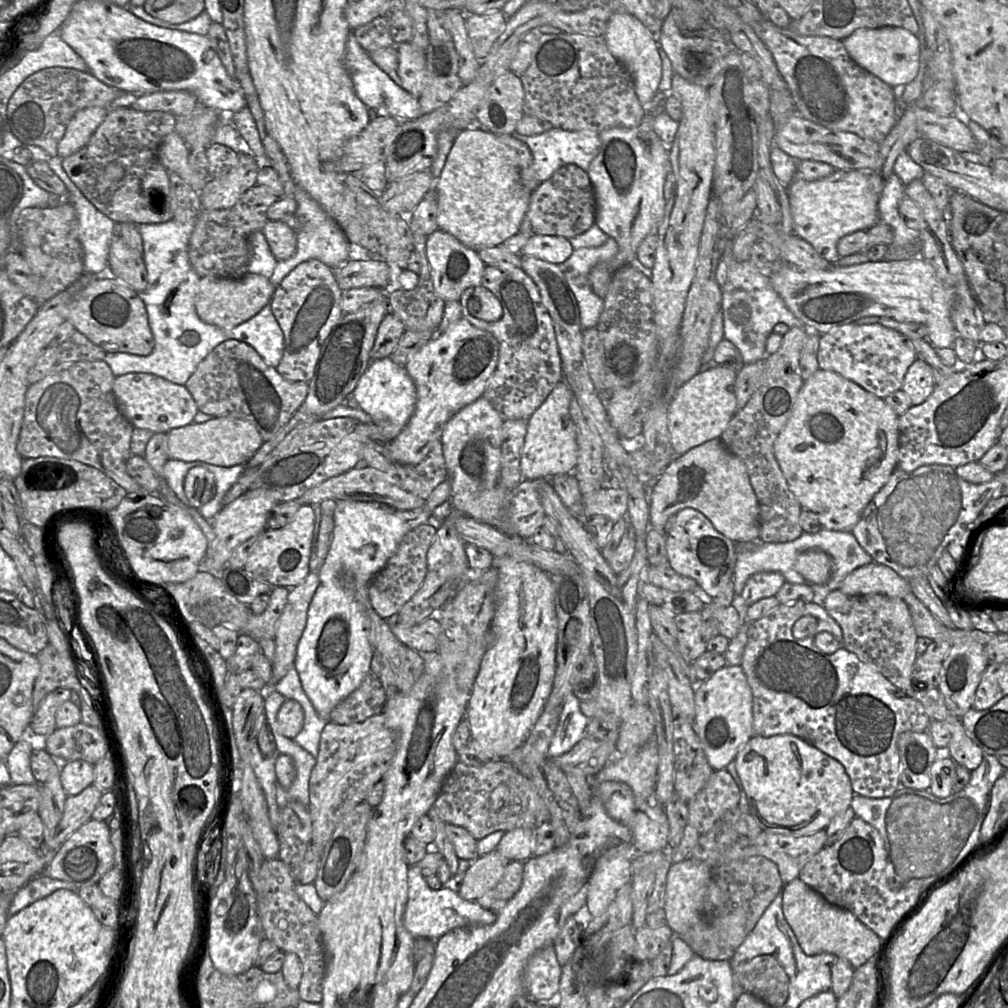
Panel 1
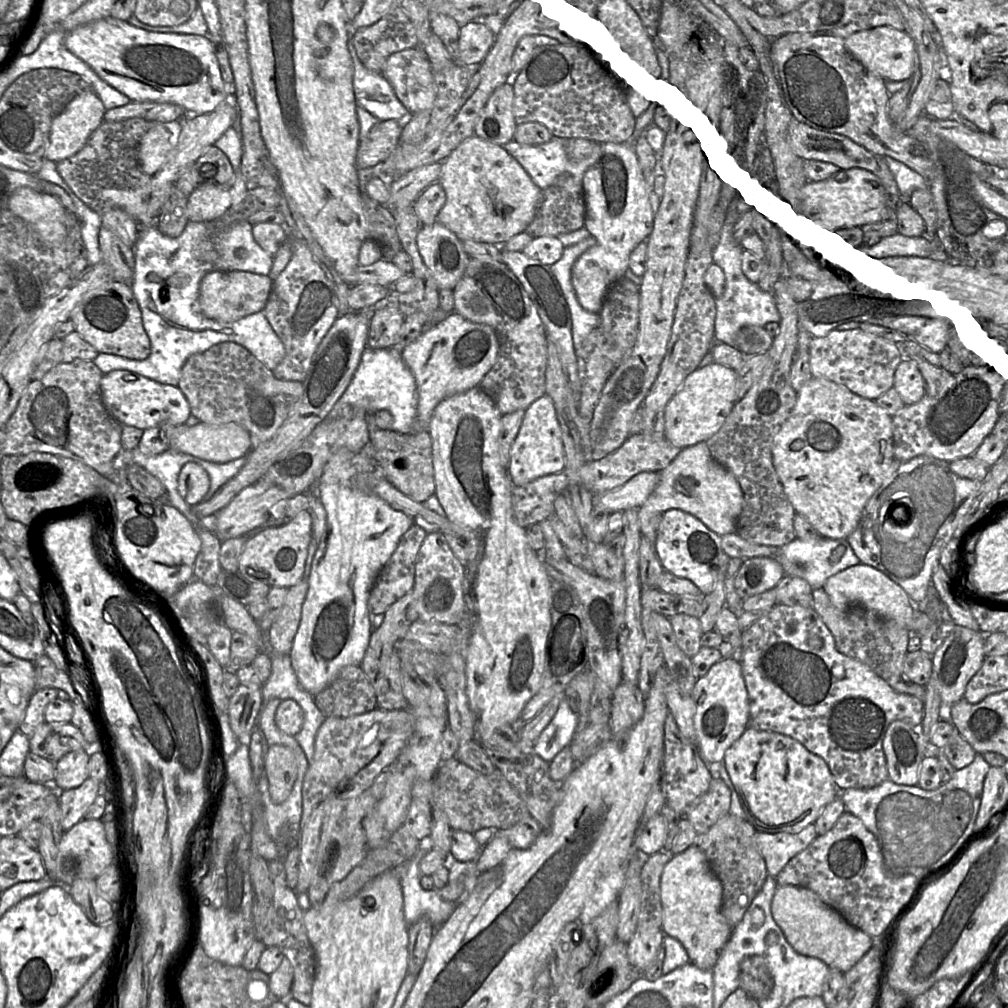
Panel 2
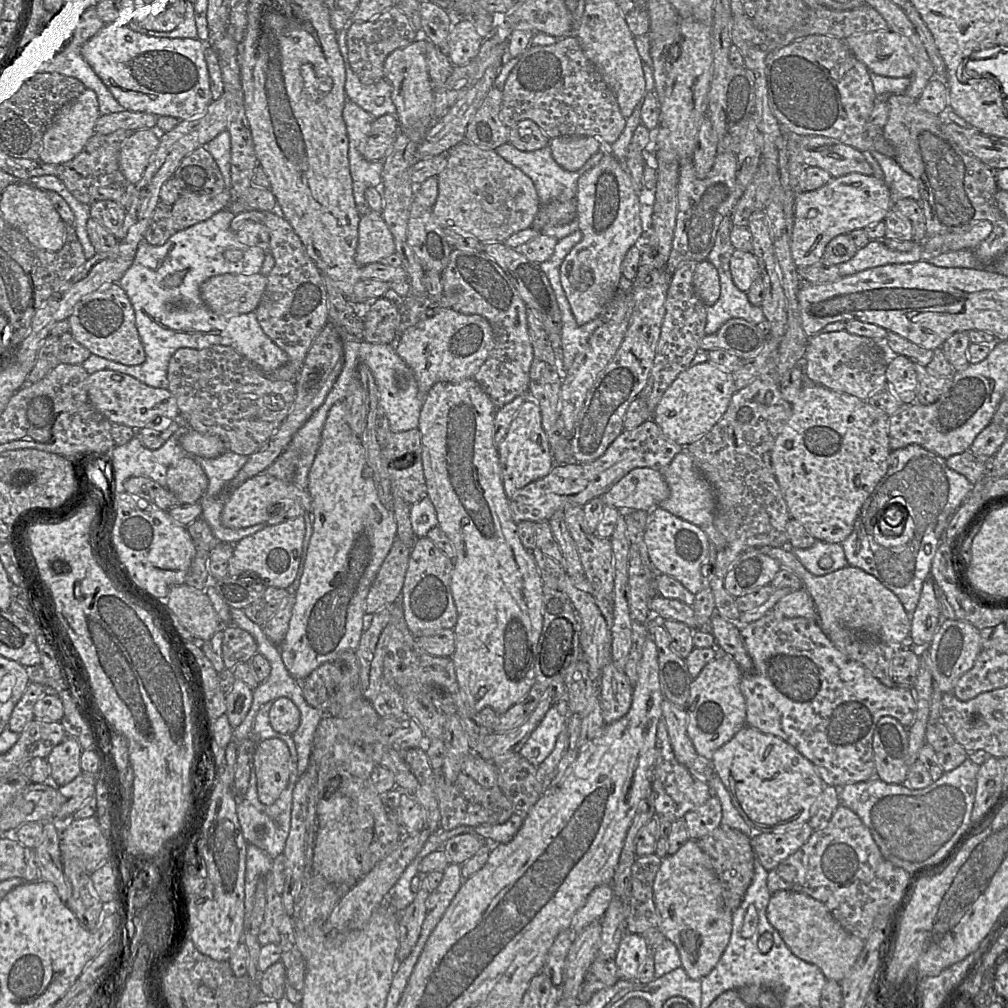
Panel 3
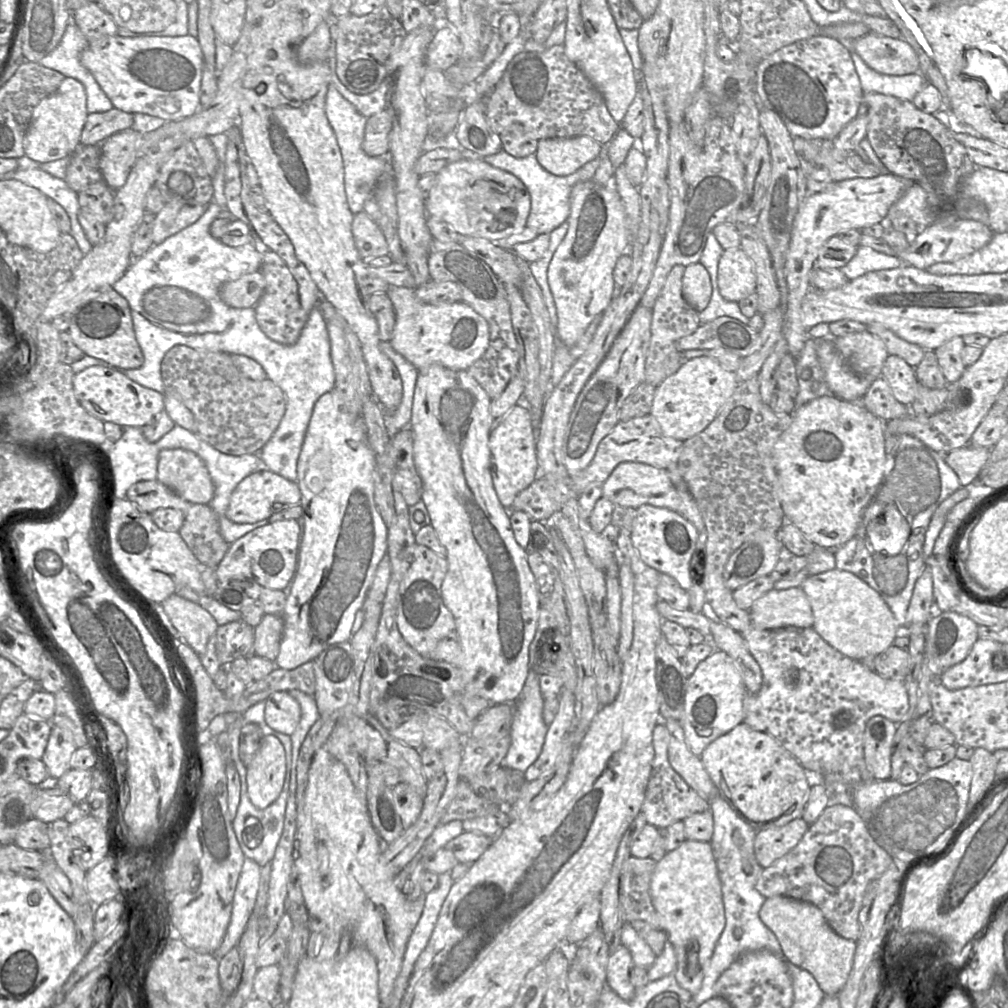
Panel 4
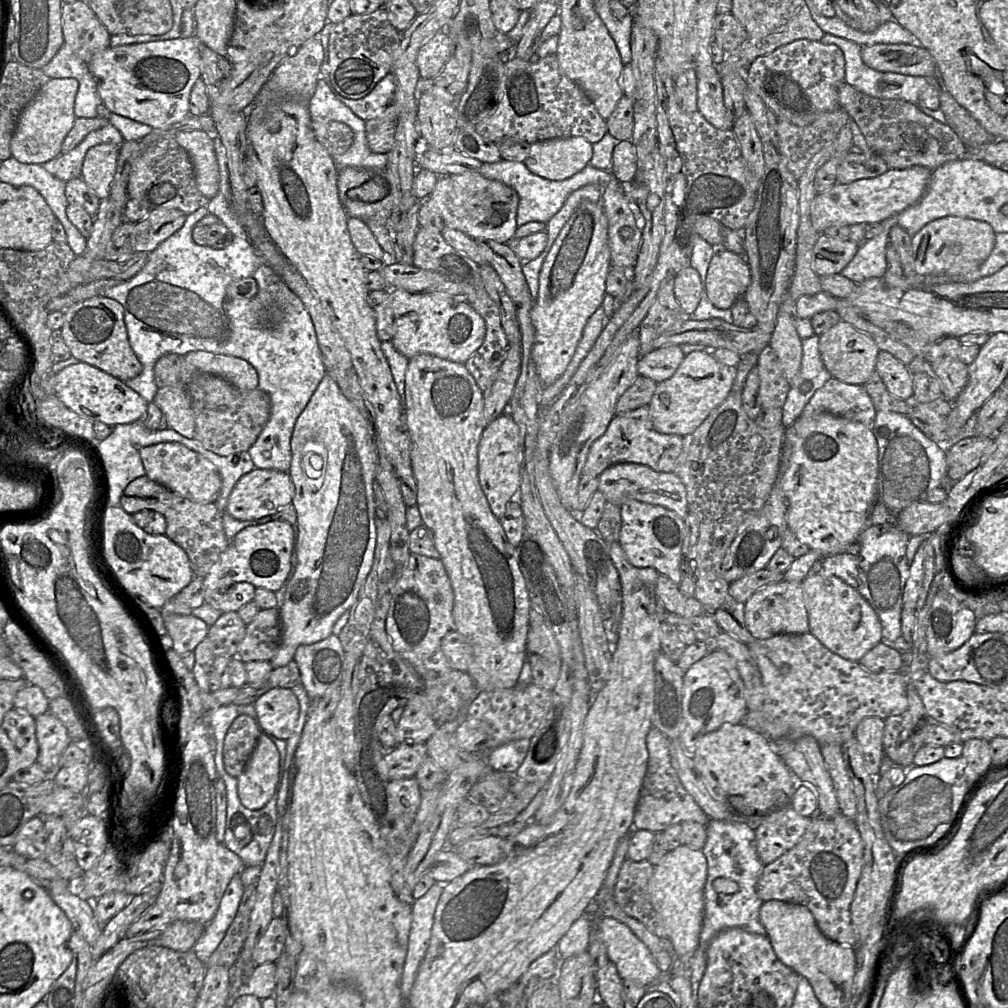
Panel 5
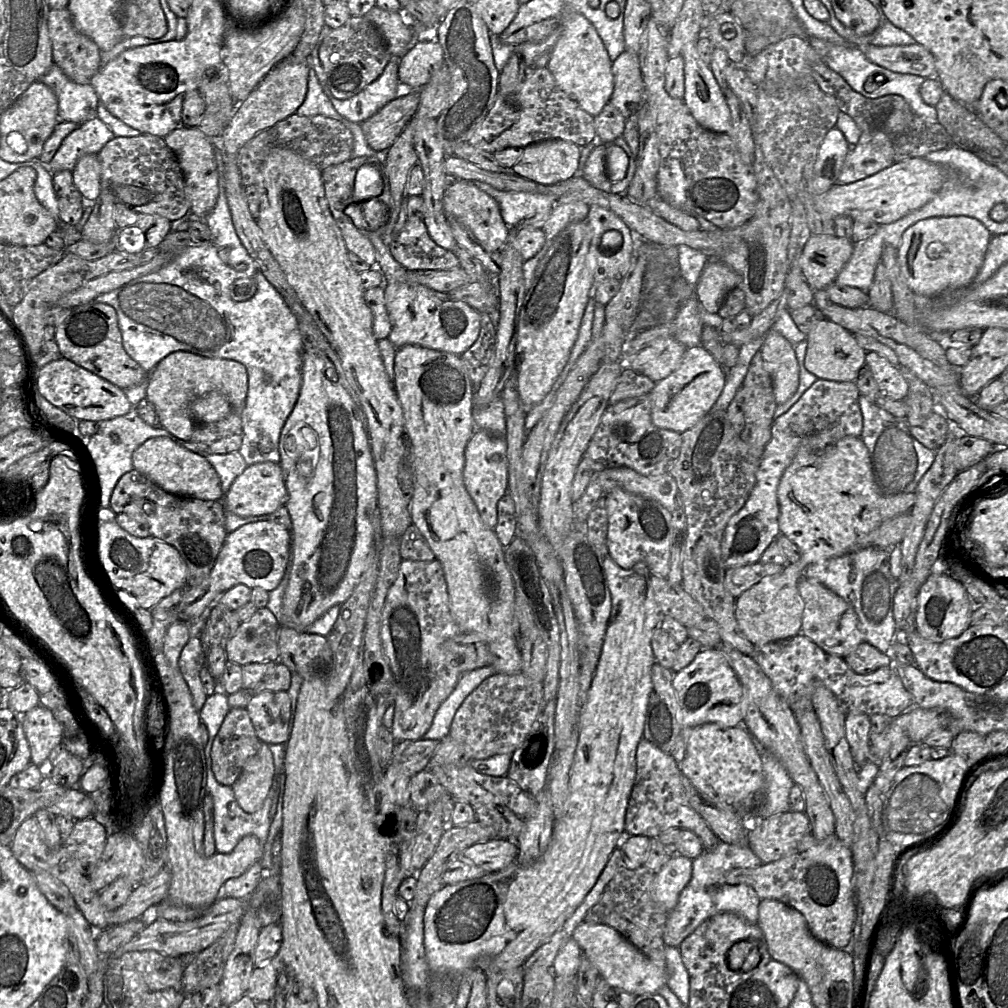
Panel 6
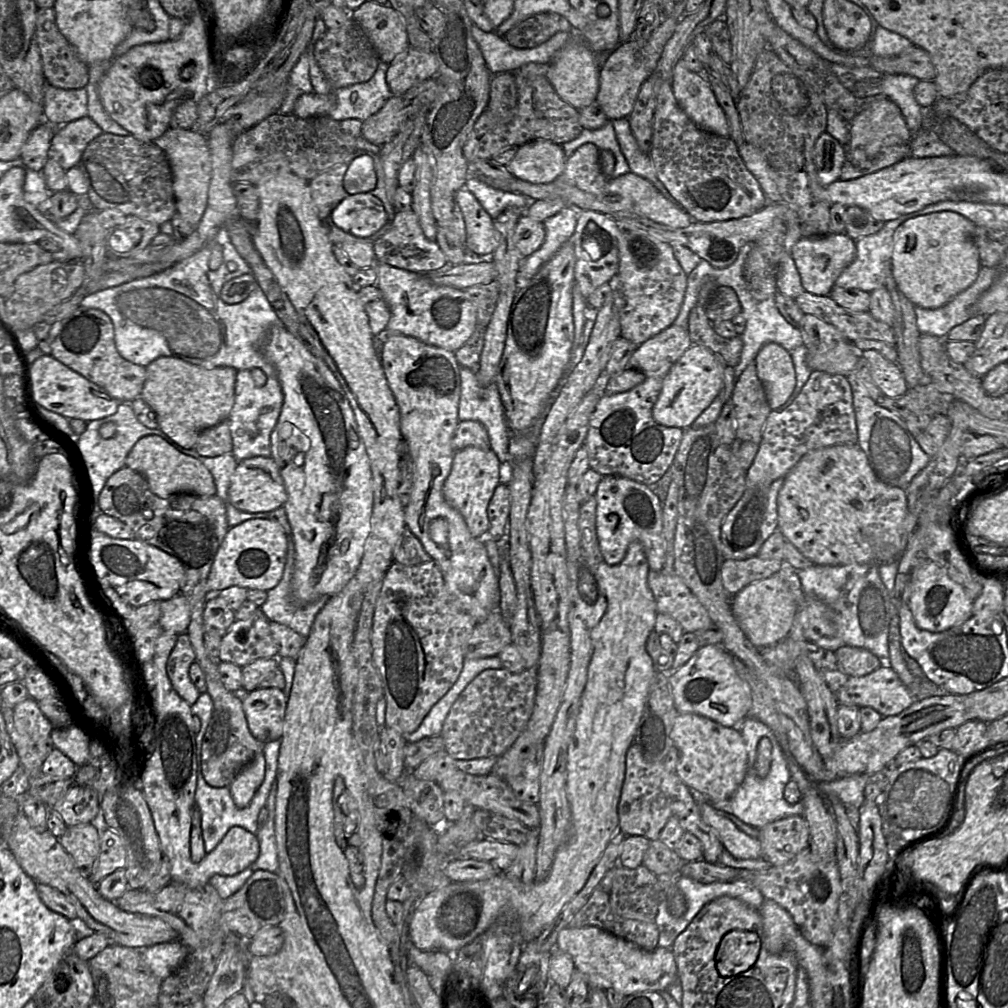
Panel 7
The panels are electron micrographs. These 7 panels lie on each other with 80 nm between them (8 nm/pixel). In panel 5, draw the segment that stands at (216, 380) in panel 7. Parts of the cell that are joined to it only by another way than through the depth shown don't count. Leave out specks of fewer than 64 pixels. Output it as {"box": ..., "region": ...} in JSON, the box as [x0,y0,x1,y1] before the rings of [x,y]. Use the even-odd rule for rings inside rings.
{"box":[153,351,258,438],"region":[[[206,351],[189,352],[183,356],[195,368],[219,376],[240,390],[251,391],[258,388],[256,369],[242,358]],[[181,387],[158,388],[153,402],[161,409],[168,428],[186,438],[194,438],[194,410],[188,394]]]}

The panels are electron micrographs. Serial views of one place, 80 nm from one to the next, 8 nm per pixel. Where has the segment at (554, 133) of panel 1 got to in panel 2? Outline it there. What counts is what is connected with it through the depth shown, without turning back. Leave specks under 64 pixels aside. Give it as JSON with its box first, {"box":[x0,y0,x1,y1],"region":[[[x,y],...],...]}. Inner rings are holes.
{"box":[503,136,601,191],"region":[[[553,136],[550,141],[539,145],[521,144],[512,139],[503,147],[542,191],[562,173],[568,172],[582,180],[587,169],[600,157],[601,144],[595,142],[595,147],[588,157],[580,161],[569,160],[565,152],[565,143],[565,138]]]}

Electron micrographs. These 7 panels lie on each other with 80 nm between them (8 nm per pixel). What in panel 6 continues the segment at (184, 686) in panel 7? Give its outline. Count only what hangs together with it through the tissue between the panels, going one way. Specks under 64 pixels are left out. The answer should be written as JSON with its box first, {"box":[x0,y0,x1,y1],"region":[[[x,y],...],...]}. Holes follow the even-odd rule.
{"box":[178,636,208,711],"region":[[[192,636],[186,643],[179,656],[178,667],[191,693],[193,705],[199,711],[208,697],[199,676],[201,668],[207,667],[199,636]]]}

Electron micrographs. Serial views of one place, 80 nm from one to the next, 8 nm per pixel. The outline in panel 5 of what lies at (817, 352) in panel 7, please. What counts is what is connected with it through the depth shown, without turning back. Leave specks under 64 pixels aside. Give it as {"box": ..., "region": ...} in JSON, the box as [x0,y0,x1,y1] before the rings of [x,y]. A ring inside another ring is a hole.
{"box":[819,320,880,385],"region":[[[841,320],[819,335],[819,352],[832,378],[847,384],[864,385],[876,371],[880,349],[867,334]]]}

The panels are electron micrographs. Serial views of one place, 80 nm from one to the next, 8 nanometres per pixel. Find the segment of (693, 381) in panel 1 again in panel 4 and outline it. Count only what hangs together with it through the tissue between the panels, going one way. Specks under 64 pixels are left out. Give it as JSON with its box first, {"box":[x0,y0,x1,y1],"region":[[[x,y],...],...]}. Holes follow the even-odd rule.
{"box":[650,356,737,441],"region":[[[709,356],[689,359],[656,389],[650,415],[665,436],[681,441],[705,430],[737,387],[736,372],[728,371]]]}

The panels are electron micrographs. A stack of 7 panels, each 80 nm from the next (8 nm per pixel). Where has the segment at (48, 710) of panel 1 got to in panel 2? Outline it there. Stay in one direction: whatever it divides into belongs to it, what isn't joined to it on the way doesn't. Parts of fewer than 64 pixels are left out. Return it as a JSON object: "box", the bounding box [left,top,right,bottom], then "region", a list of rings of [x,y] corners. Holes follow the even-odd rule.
{"box":[18,688,69,736],"region":[[[45,688],[34,692],[28,702],[24,719],[18,731],[31,736],[35,729],[45,721],[46,706],[56,698],[69,701],[67,694],[60,689]]]}

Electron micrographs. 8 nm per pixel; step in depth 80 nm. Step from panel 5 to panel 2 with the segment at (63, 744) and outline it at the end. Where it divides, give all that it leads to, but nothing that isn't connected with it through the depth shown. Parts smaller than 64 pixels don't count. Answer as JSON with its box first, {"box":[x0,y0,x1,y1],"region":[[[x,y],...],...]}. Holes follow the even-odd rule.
{"box":[54,750,89,790],"region":[[[84,750],[71,751],[55,762],[54,790],[79,787],[87,778],[89,755]]]}

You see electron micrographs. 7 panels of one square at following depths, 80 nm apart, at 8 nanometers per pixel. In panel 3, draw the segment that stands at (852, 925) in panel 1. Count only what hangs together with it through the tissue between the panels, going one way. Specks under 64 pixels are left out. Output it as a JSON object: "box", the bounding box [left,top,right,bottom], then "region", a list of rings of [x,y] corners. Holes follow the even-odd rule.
{"box":[767,890,864,982],"region":[[[780,890],[772,894],[767,918],[791,952],[816,965],[827,980],[840,982],[850,971],[864,947],[864,940],[847,932],[821,901],[804,893]]]}

